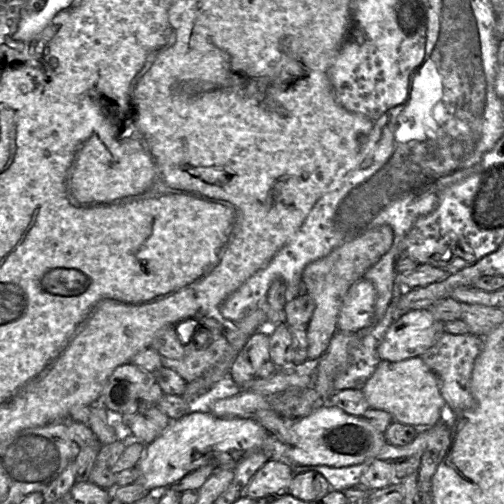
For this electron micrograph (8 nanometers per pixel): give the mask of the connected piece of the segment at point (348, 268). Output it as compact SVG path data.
M383 224L334 249L327 256L309 263L303 271L304 292L312 297L315 308L307 326L308 359L319 359L337 330L337 318L349 288L385 255L393 244L393 229Z

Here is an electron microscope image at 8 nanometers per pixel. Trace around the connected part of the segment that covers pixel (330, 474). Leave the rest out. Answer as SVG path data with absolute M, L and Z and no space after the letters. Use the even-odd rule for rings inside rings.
M371 461L346 467L330 467L326 465L299 466L293 465L293 471L315 471L323 475L330 483L332 489L345 491L360 483L361 475L366 471Z

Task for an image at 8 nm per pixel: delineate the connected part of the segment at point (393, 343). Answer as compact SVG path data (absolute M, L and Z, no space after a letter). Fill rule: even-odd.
M428 309L402 314L388 327L378 343L380 359L399 362L420 357L444 332L444 323L435 319Z

